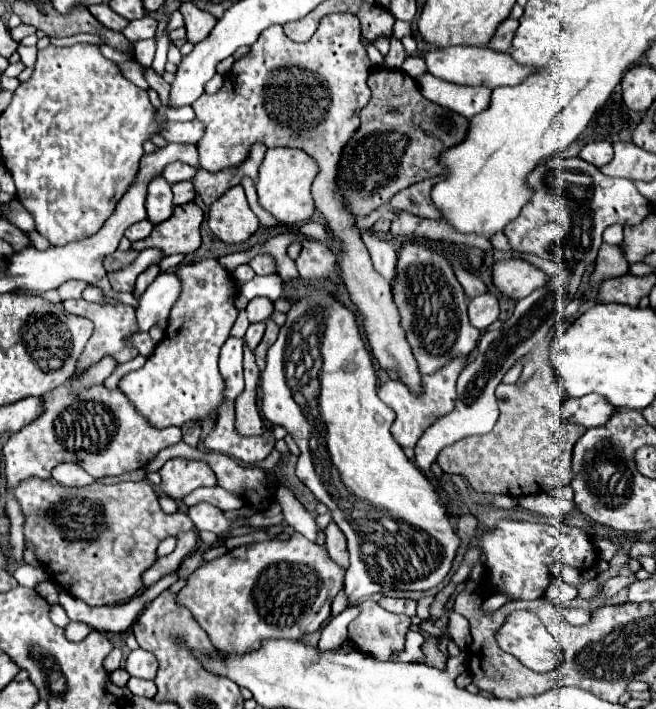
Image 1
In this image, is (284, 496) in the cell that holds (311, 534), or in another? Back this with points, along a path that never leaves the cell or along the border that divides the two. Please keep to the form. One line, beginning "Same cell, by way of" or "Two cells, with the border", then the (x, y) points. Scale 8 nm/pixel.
Same cell, by way of (296, 515)

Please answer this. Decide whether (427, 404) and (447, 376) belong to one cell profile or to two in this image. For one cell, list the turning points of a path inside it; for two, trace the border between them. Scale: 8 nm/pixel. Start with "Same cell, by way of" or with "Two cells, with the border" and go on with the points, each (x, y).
Same cell, by way of (427, 400), (447, 388)

